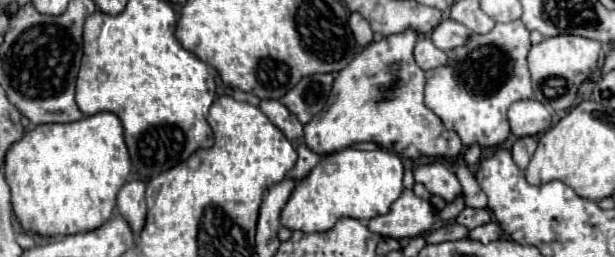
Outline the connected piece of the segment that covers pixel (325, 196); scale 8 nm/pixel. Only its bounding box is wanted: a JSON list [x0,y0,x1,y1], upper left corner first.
[280,148,404,232]

